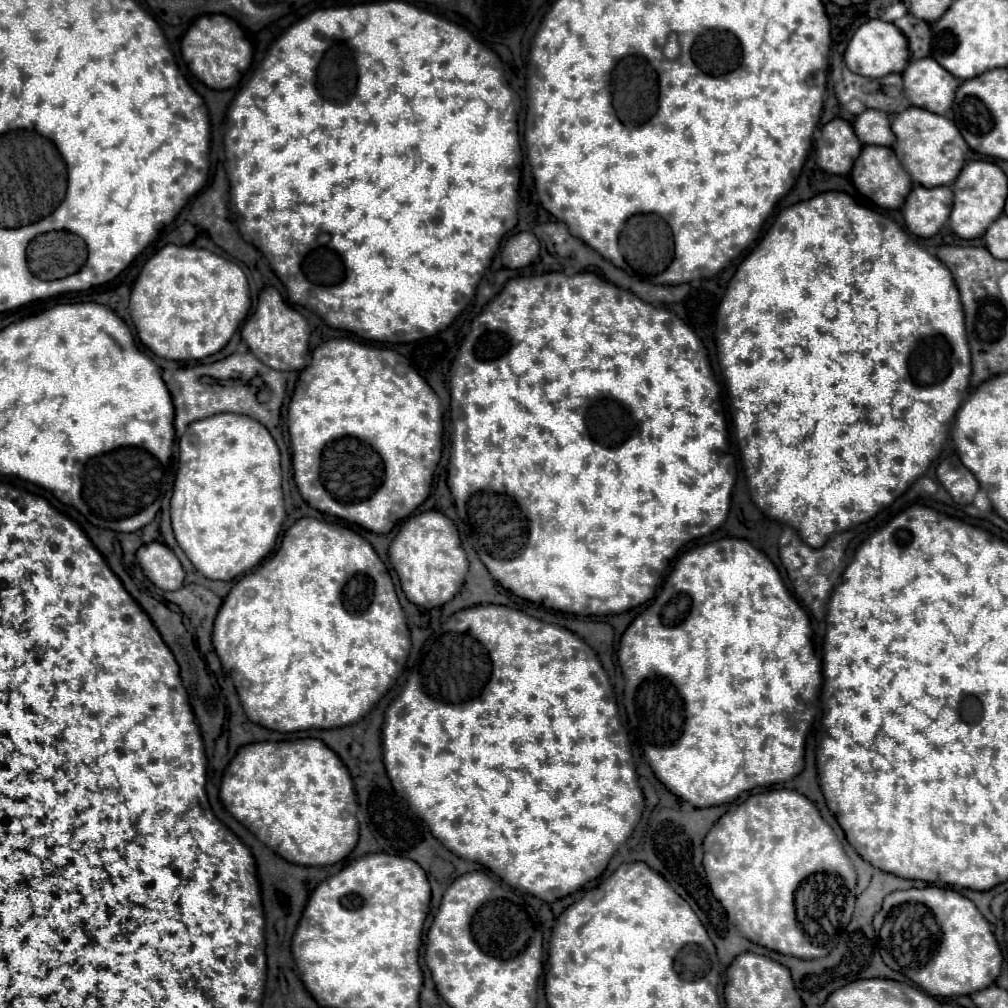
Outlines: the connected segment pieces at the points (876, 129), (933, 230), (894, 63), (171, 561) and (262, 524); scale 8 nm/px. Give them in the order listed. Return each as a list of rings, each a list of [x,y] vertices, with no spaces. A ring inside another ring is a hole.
[[[865,110],[853,122],[853,130],[861,144],[877,144],[877,146],[891,146],[895,136],[891,132],[889,116],[881,110]]]
[[[913,186],[903,206],[905,224],[911,234],[919,238],[935,236],[947,222],[953,206],[953,192],[949,186]]]
[[[869,20],[859,30],[853,34],[847,50],[845,50],[845,64],[851,72],[867,76],[867,78],[883,78],[891,72],[903,72],[909,62],[909,50],[907,50],[907,40],[897,30],[895,24],[885,22],[885,20]]]
[[[161,542],[145,544],[137,550],[137,560],[143,574],[161,590],[177,590],[183,584],[185,572],[179,558]]]
[[[217,414],[193,422],[179,440],[179,450],[179,472],[171,496],[171,522],[175,538],[205,578],[233,580],[255,568],[275,548],[283,528],[285,502],[279,448],[269,430],[257,420],[243,414]]]

